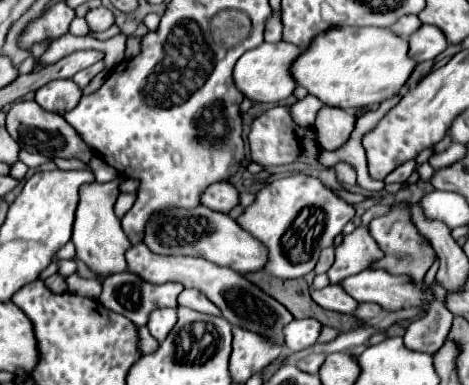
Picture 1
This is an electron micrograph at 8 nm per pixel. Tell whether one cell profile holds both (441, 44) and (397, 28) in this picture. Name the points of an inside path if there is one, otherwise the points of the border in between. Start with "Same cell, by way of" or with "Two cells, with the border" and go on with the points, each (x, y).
Two cells, with the border (408, 39), (409, 36), (413, 34), (414, 31), (417, 31), (422, 26), (422, 24)

